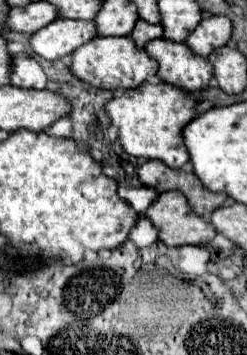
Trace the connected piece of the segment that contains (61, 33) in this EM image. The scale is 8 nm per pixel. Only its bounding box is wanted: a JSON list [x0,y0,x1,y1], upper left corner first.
[30,19,96,61]

